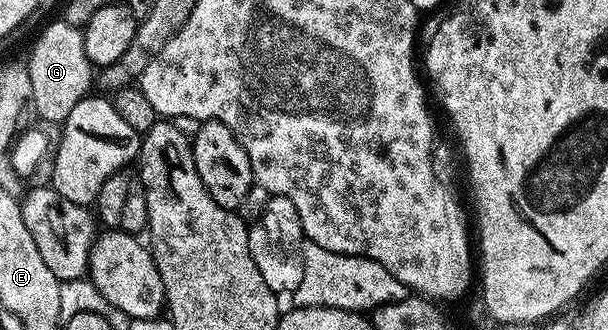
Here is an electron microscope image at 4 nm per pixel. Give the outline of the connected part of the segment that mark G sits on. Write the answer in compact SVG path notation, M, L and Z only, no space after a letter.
M62 20L49 23L36 36L35 43L31 46L31 55L25 59L25 65L29 72L29 80L31 81L33 110L36 110L47 122L63 123L69 116L69 112L73 112L73 108L77 108L77 104L81 99L88 97L92 93L91 82L93 86L93 74L91 78L91 73L93 73L93 67L89 56L85 52L83 32L80 27L71 26L68 22Z

